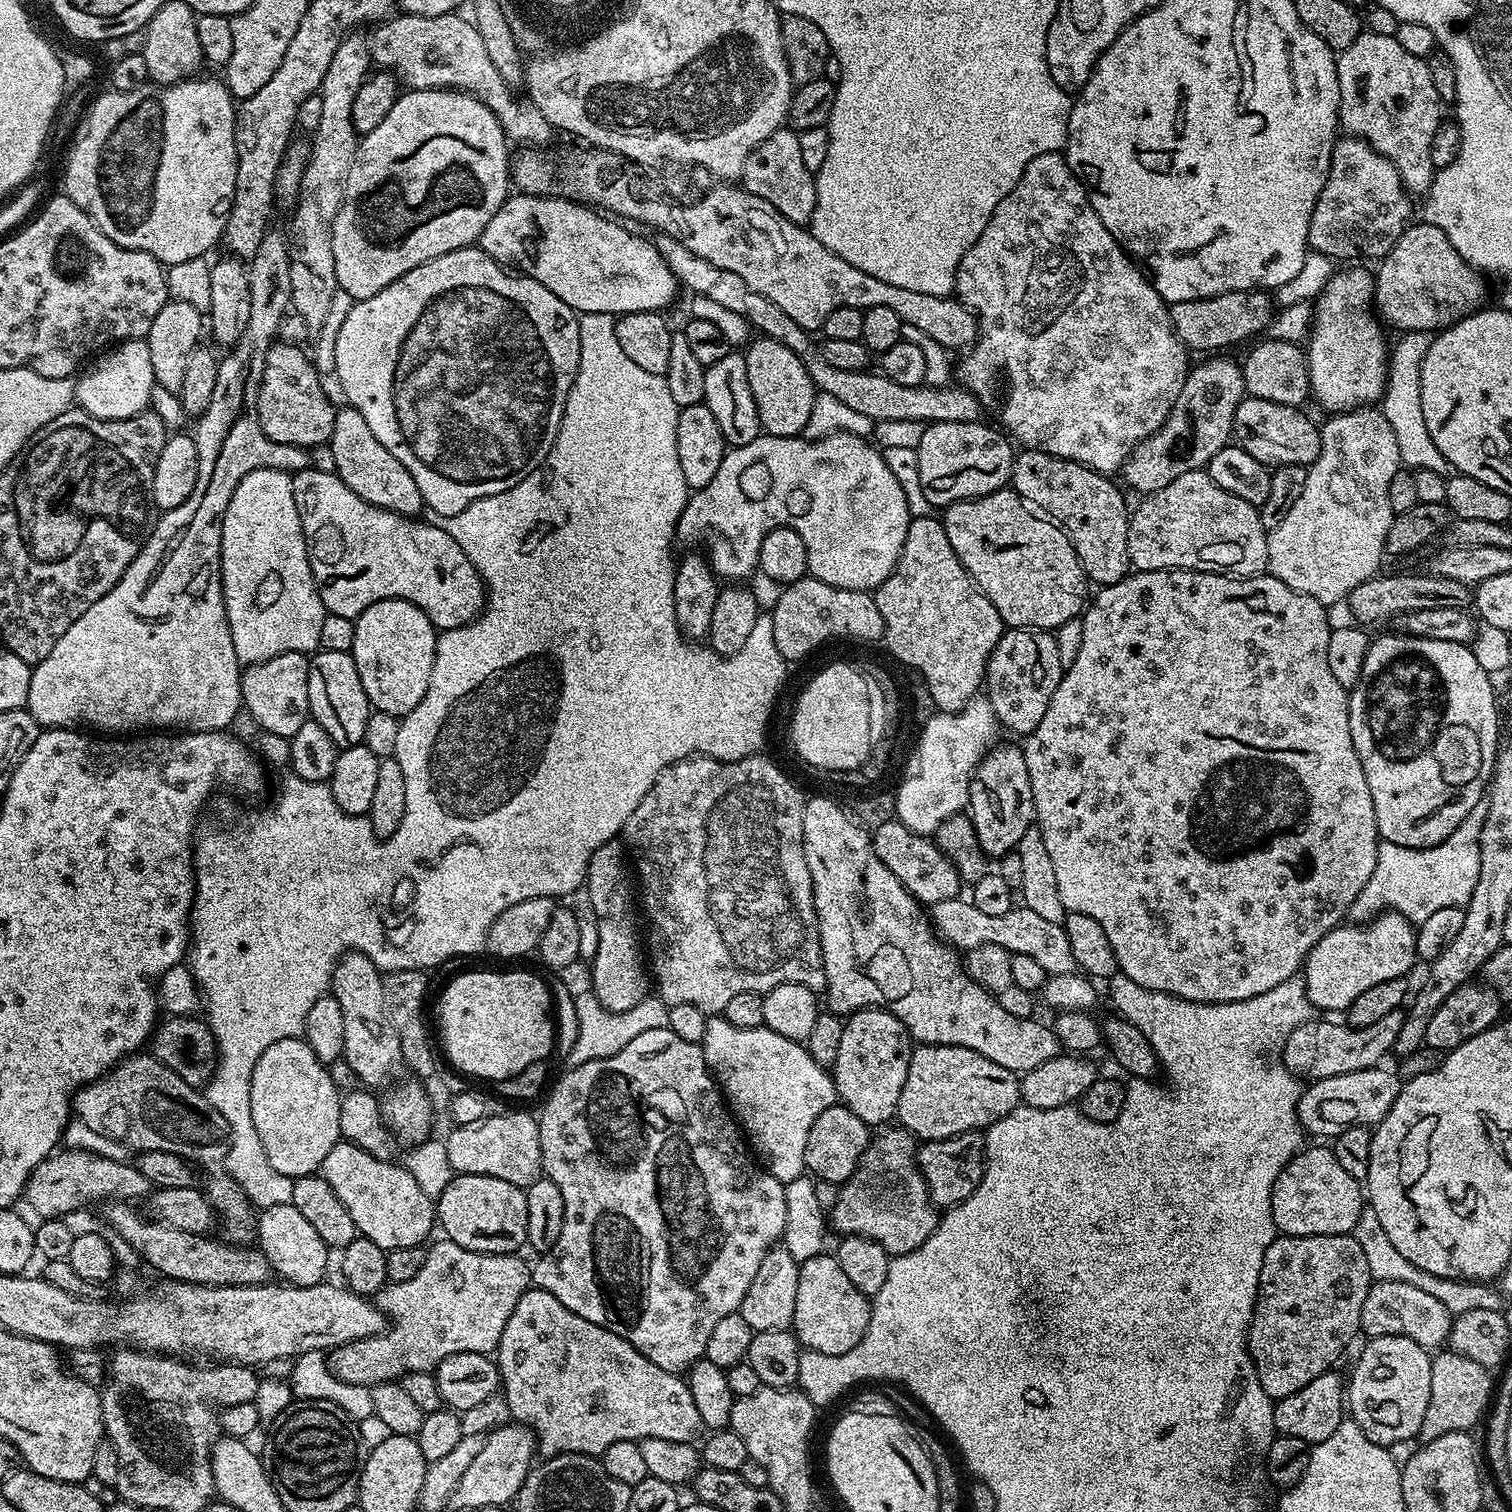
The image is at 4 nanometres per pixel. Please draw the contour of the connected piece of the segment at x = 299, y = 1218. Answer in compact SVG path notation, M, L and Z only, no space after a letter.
M292 1204L286 1206L270 1206L259 1213L256 1226L258 1247L270 1262L273 1273L281 1281L297 1288L309 1288L325 1279L324 1271L328 1268L328 1245L318 1238L314 1226L306 1222L303 1214Z

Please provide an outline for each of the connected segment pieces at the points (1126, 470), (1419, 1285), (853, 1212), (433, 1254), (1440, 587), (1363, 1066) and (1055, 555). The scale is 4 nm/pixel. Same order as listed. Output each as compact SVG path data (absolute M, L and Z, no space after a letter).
M1209 355L1201 359L1204 361L1197 368L1195 365L1189 371L1160 429L1142 441L1124 461L1122 477L1125 485L1128 483L1139 494L1157 492L1162 486L1170 486L1174 478L1182 478L1182 474L1207 469L1210 458L1214 458L1218 450L1229 447L1233 439L1235 410L1246 397L1246 389L1243 367L1224 356L1227 355Z
M1370 1206L1365 1207L1363 1214L1358 1218L1354 1235L1358 1246L1362 1246L1362 1251L1366 1253L1366 1263L1370 1266L1373 1281L1406 1282L1406 1286L1415 1286L1416 1289L1423 1290L1425 1294L1438 1298L1438 1302L1442 1302L1442 1306L1446 1306L1453 1316L1467 1314L1469 1310L1499 1312L1505 1307L1506 1297L1499 1287L1479 1280L1455 1280L1426 1274L1426 1270L1418 1270L1414 1262L1406 1262L1406 1258L1398 1254L1398 1249L1392 1245L1390 1238L1386 1238L1386 1230L1382 1230L1382 1222L1378 1222L1378 1214L1374 1214Z
M892 1127L869 1143L854 1174L839 1185L840 1193L830 1209L831 1231L833 1228L840 1232L841 1237L861 1236L863 1240L878 1242L889 1257L922 1246L936 1228L938 1219L938 1209L928 1193L928 1181L916 1162L918 1141L905 1128Z
M440 1238L433 1248L427 1249L427 1254L426 1262L422 1262L422 1270L418 1270L414 1278L406 1278L406 1282L397 1284L389 1282L376 1293L376 1307L390 1318L387 1330L379 1336L355 1340L331 1349L330 1367L332 1373L342 1378L342 1382L369 1386L387 1384L399 1381L408 1372L432 1372L443 1360L450 1358L450 1354L495 1353L502 1330L506 1330L506 1322L510 1322L510 1314L514 1314L514 1306L518 1306L518 1298L522 1298L532 1284L529 1261L519 1260L521 1257L516 1254L491 1256L466 1250L447 1238Z
M1396 572L1393 576L1384 575L1373 576L1349 594L1346 607L1352 611L1352 616L1356 619L1353 621L1357 625L1369 626L1368 624L1376 624L1387 616L1395 618L1401 612L1413 612L1419 608L1450 606L1467 609L1474 600L1473 589L1462 582L1454 582L1454 578L1442 578L1431 574L1419 576L1416 572Z
M1397 1010L1386 1014L1382 1018L1378 1018L1378 1022L1374 1022L1365 1028L1353 1028L1347 1023L1335 1024L1332 1018L1313 1018L1302 1027L1294 1029L1291 1034L1286 1037L1284 1051L1286 1050L1287 1067L1291 1069L1297 1077L1305 1078L1309 1081L1321 1080L1322 1078L1334 1078L1338 1074L1350 1074L1354 1070L1366 1070L1367 1068L1375 1068L1381 1063L1380 1060L1384 1055L1392 1052L1394 1042L1398 1038L1398 1030L1402 1030L1402 1022L1405 1013Z
M1011 487L999 488L997 492L973 500L960 500L957 504L947 505L943 512L946 538L950 538L954 554L976 587L990 598L994 610L998 610L1008 628L1055 630L1083 613L1090 584L1070 538L1066 538L1064 531L1051 520L1029 510Z

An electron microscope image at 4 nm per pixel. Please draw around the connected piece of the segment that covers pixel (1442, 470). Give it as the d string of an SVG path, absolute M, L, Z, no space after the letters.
M1406 332L1399 338L1401 340L1391 349L1388 362L1388 383L1382 397L1384 417L1398 441L1401 465L1412 470L1434 470L1434 474L1447 478L1453 475L1453 466L1442 450L1434 446L1434 438L1430 438L1430 430L1426 430L1426 418L1422 418L1422 360L1430 350L1432 336L1427 332Z

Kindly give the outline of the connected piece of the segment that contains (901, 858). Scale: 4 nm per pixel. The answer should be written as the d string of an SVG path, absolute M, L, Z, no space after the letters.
M893 818L871 833L872 848L878 858L902 882L902 886L911 896L916 897L921 905L933 906L943 900L955 900L961 895L962 881L952 861L945 856L939 845L927 836L912 832L905 824Z

